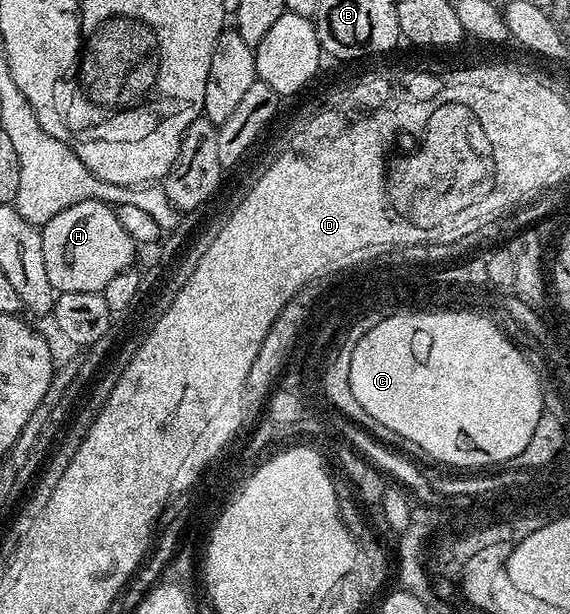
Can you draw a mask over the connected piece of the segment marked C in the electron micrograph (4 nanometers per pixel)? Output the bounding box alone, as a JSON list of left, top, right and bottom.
[349,311,543,469]

